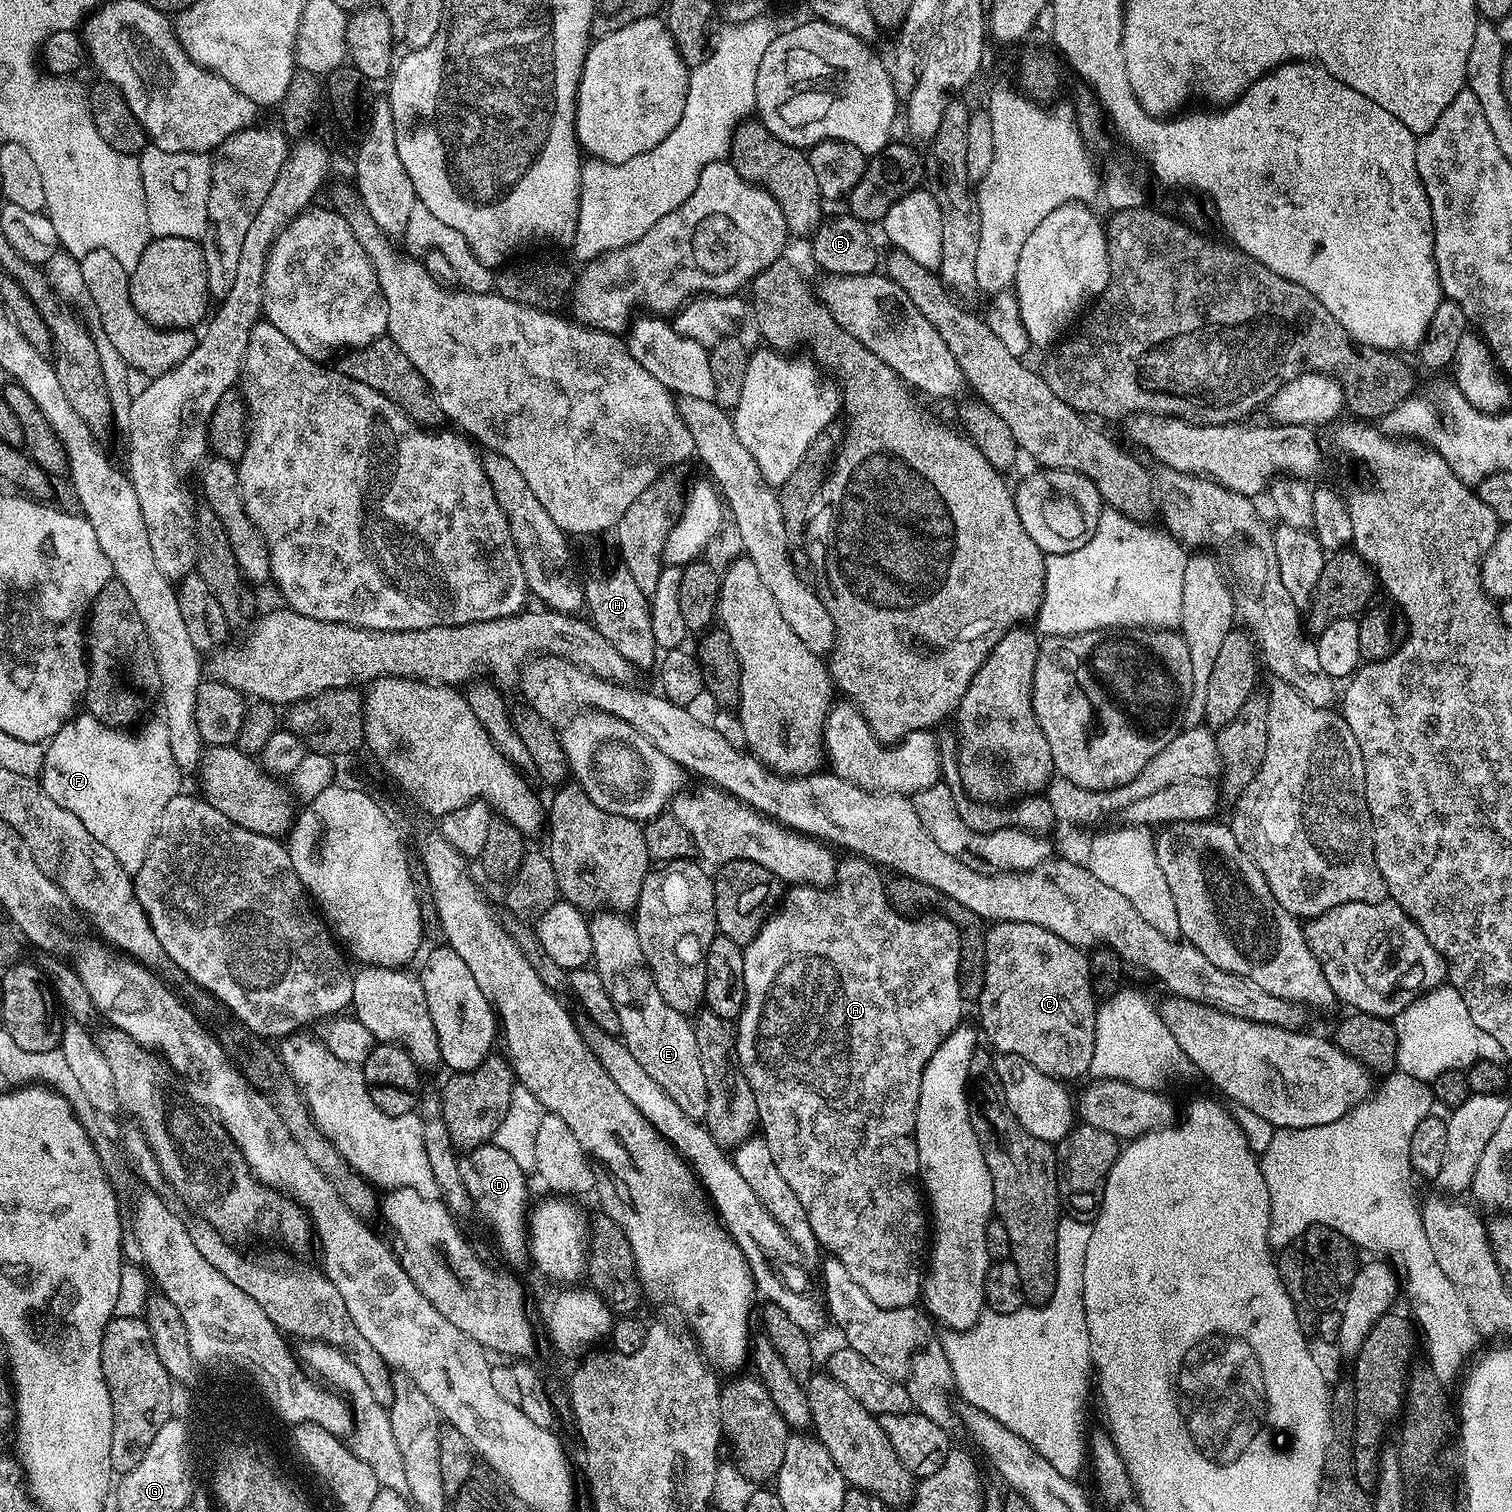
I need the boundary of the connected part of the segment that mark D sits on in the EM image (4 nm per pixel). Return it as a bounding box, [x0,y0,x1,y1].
[459,1142,529,1264]

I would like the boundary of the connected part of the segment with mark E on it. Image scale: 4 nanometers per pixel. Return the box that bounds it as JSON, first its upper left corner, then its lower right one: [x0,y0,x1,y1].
[588,910,708,1121]

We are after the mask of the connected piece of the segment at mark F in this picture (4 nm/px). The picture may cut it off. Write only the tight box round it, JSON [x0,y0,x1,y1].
[42,714,182,874]

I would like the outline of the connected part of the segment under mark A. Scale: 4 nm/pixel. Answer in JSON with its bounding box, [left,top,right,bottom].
[734,856,966,1308]

